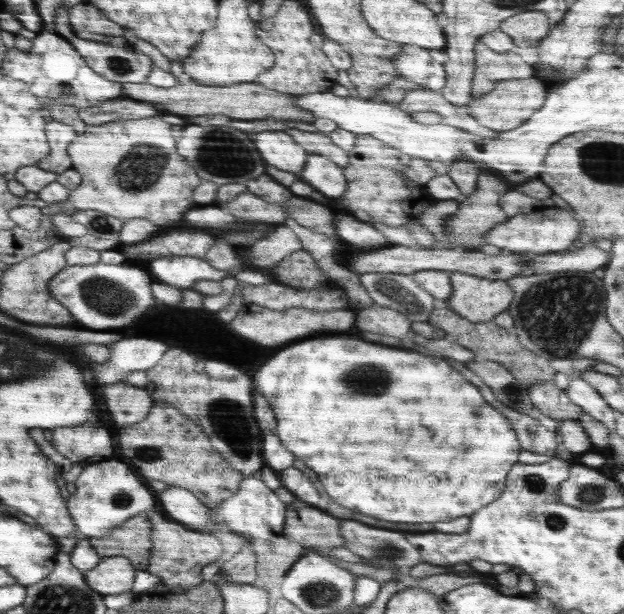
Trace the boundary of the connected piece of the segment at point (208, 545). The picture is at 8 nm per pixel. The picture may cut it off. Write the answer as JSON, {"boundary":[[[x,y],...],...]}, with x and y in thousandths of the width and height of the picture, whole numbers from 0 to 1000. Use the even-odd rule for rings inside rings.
{"boundary":[[[264,845],[255,853],[242,853],[242,910],[234,930],[260,941],[263,951],[280,959],[314,956],[325,948],[324,925],[346,914],[354,906],[357,891],[348,875],[340,870],[306,863],[287,850]]]}

